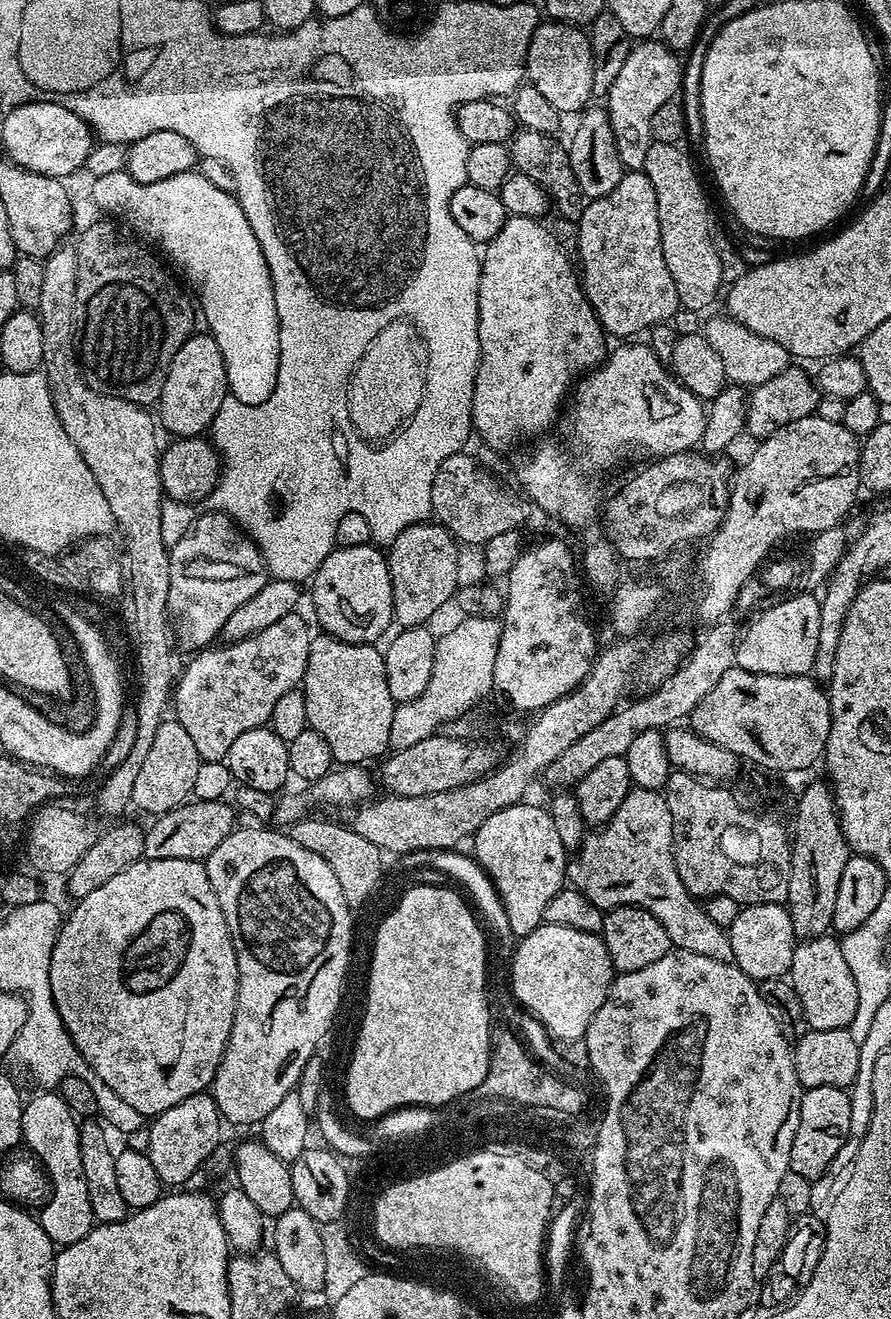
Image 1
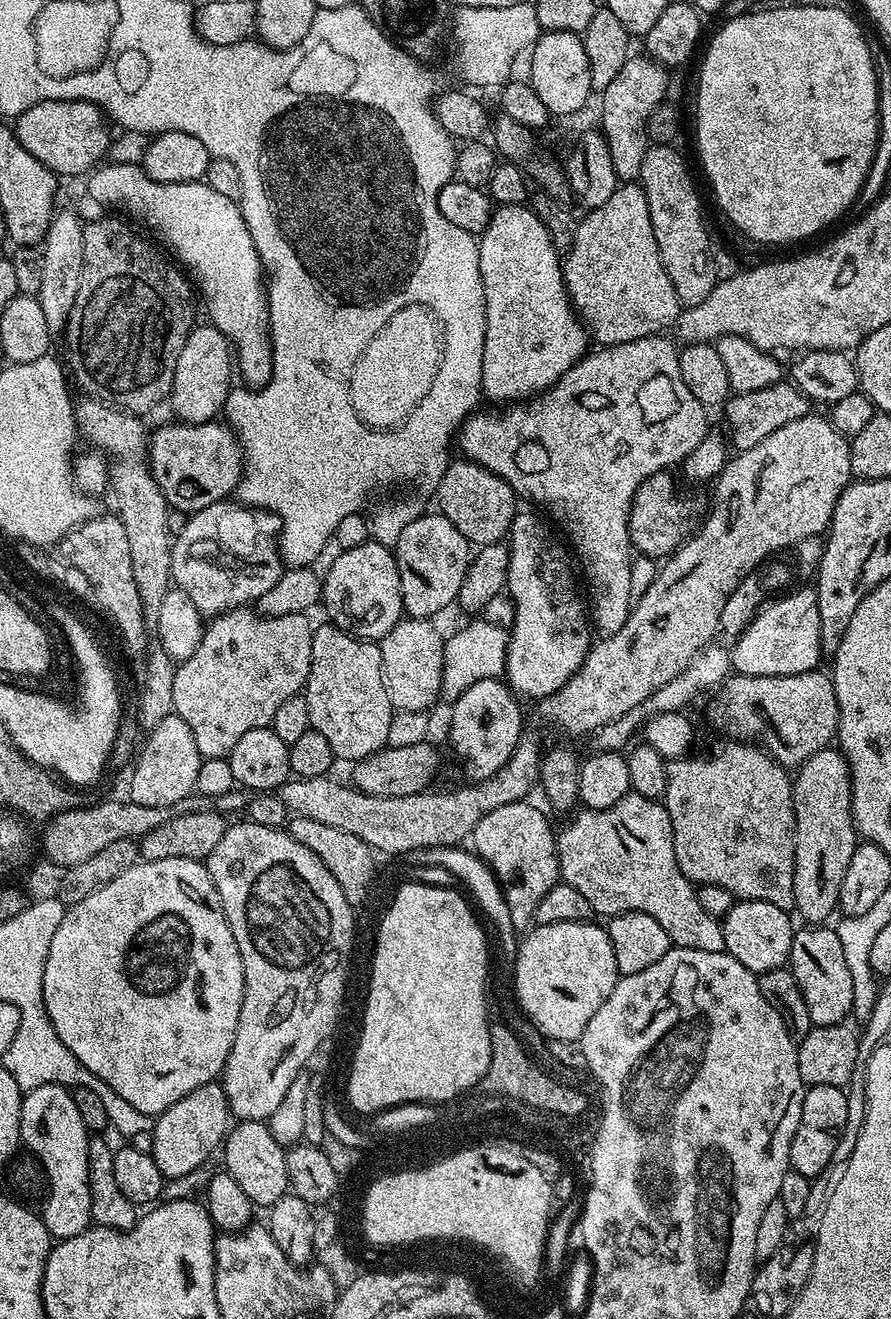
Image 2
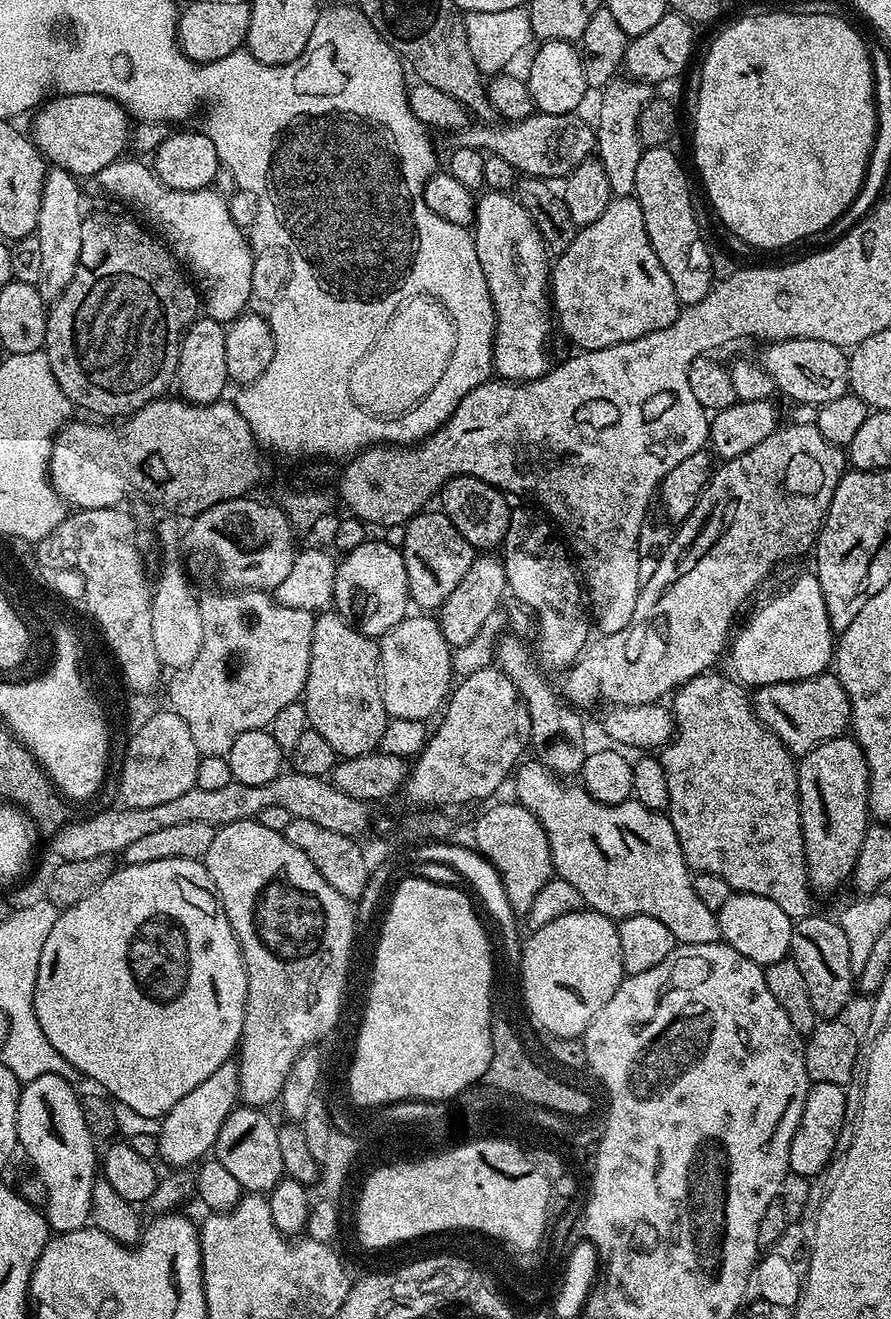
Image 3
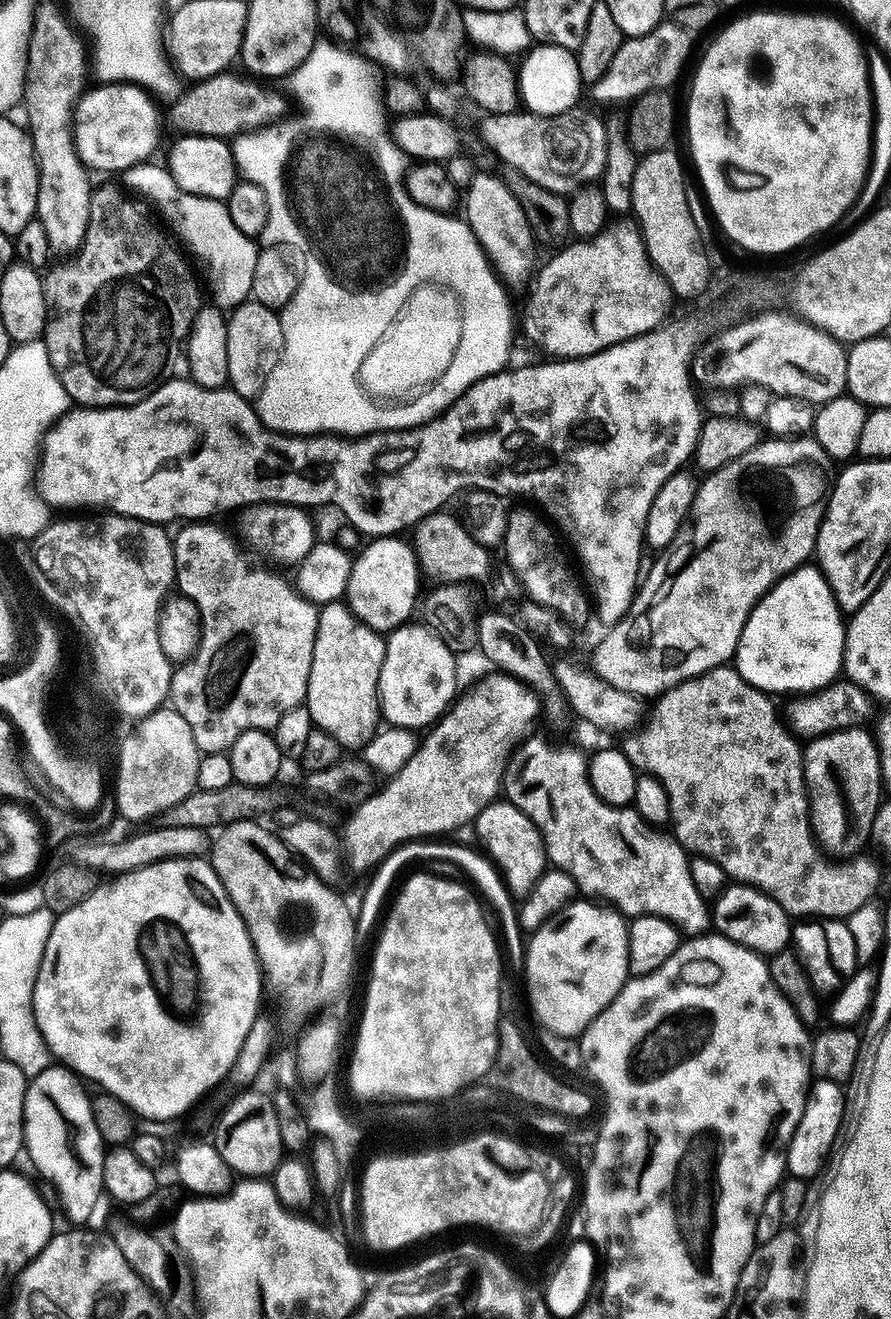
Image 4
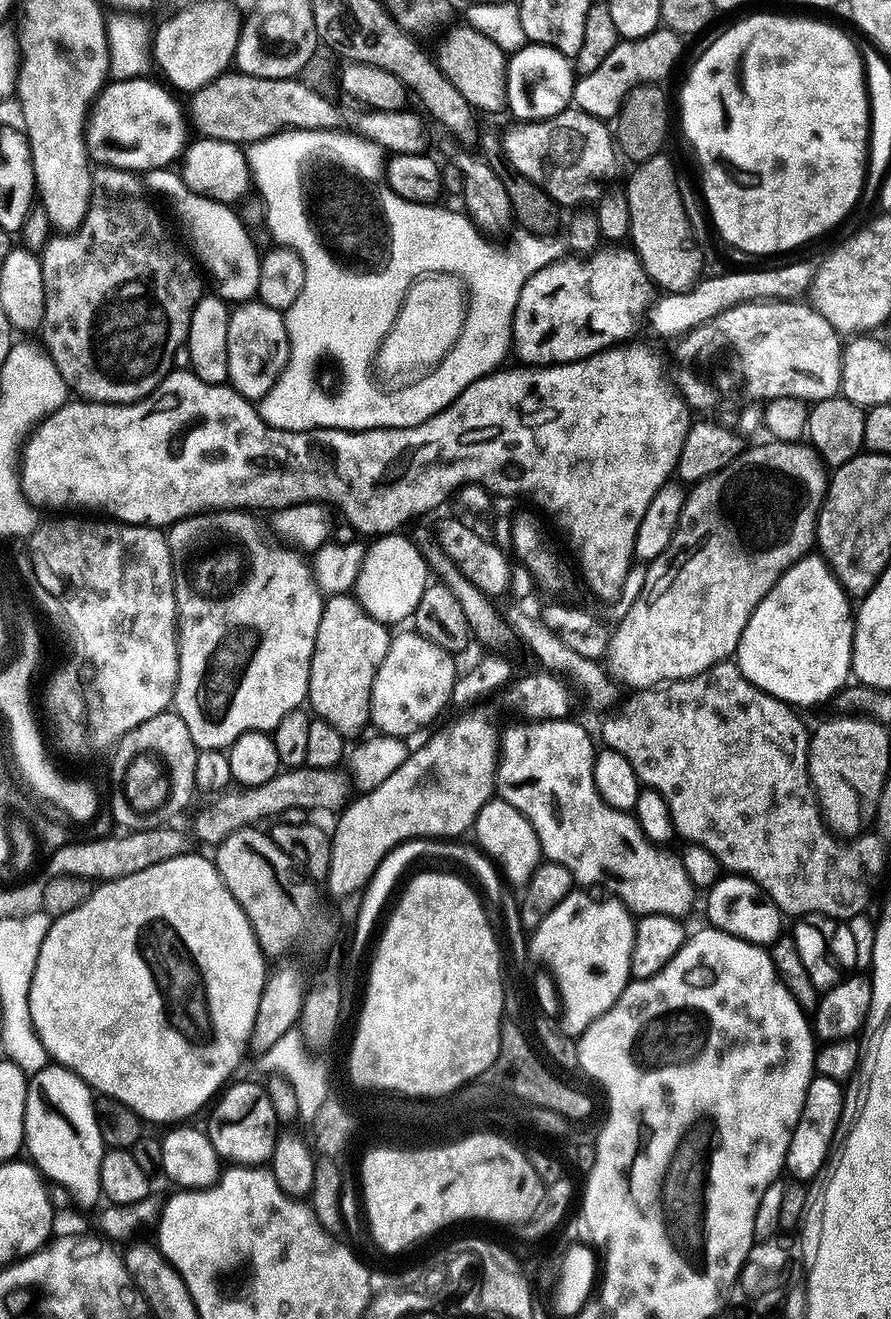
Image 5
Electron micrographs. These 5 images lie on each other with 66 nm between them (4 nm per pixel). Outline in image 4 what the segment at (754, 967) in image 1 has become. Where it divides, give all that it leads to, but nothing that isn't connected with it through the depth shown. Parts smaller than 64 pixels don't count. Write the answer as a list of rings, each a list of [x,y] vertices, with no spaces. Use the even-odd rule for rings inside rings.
[[[729,883],[722,895],[717,896],[710,908],[710,924],[719,935],[736,944],[746,946],[752,952],[775,954],[785,951],[792,938],[792,924],[787,912],[765,892],[751,888],[749,884]]]

